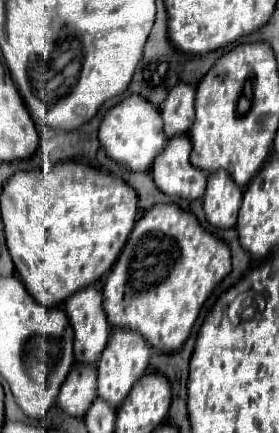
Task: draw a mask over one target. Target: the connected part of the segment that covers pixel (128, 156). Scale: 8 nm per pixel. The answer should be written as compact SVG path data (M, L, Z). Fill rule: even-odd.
M136 95L126 97L122 103L112 107L104 115L104 121L98 131L98 139L102 149L106 151L106 157L124 165L132 173L150 171L156 155L160 155L168 143L158 109L154 109L152 103L144 103L144 99L136 99Z

